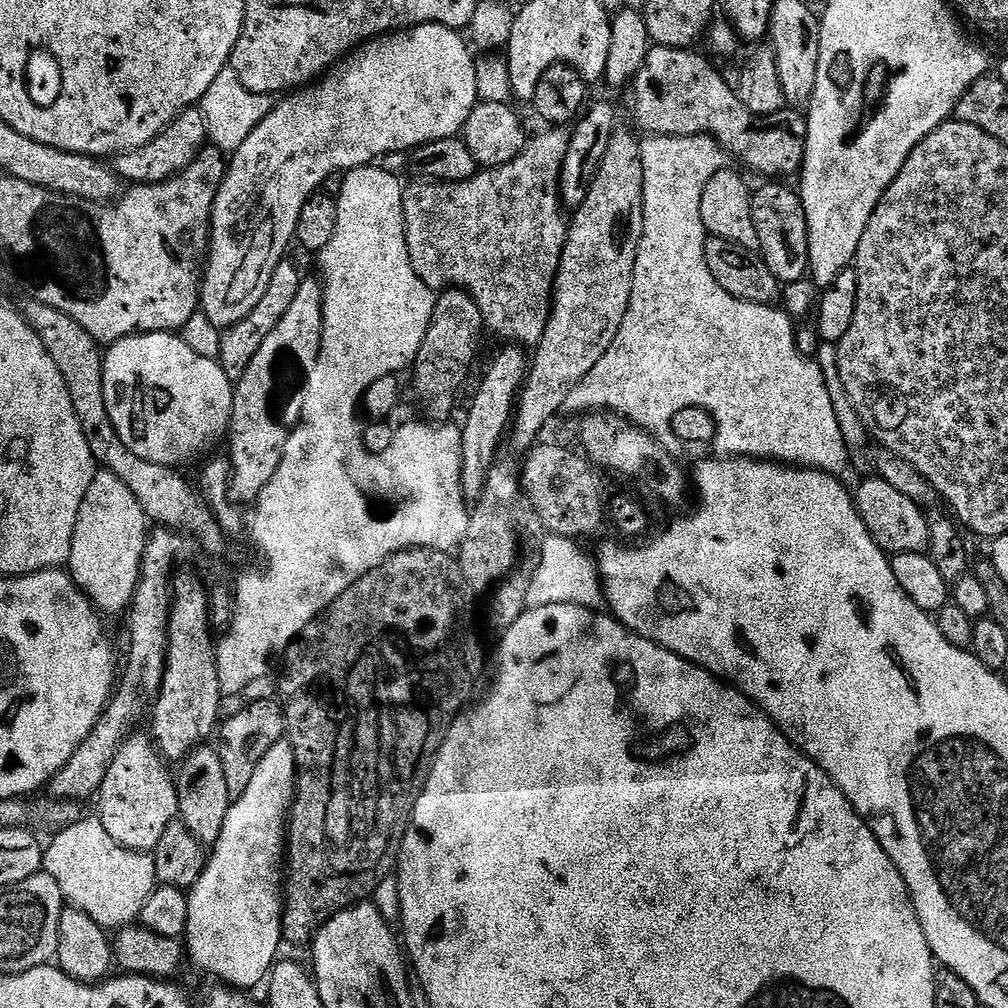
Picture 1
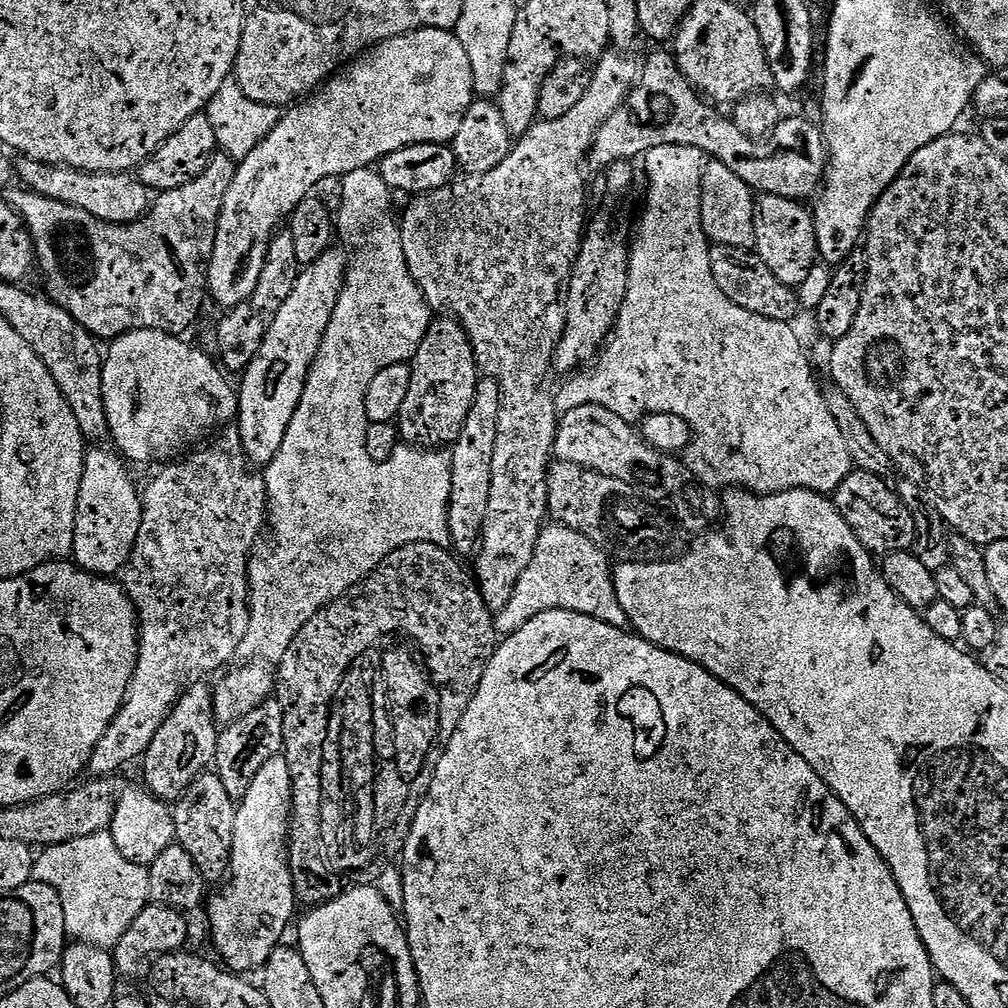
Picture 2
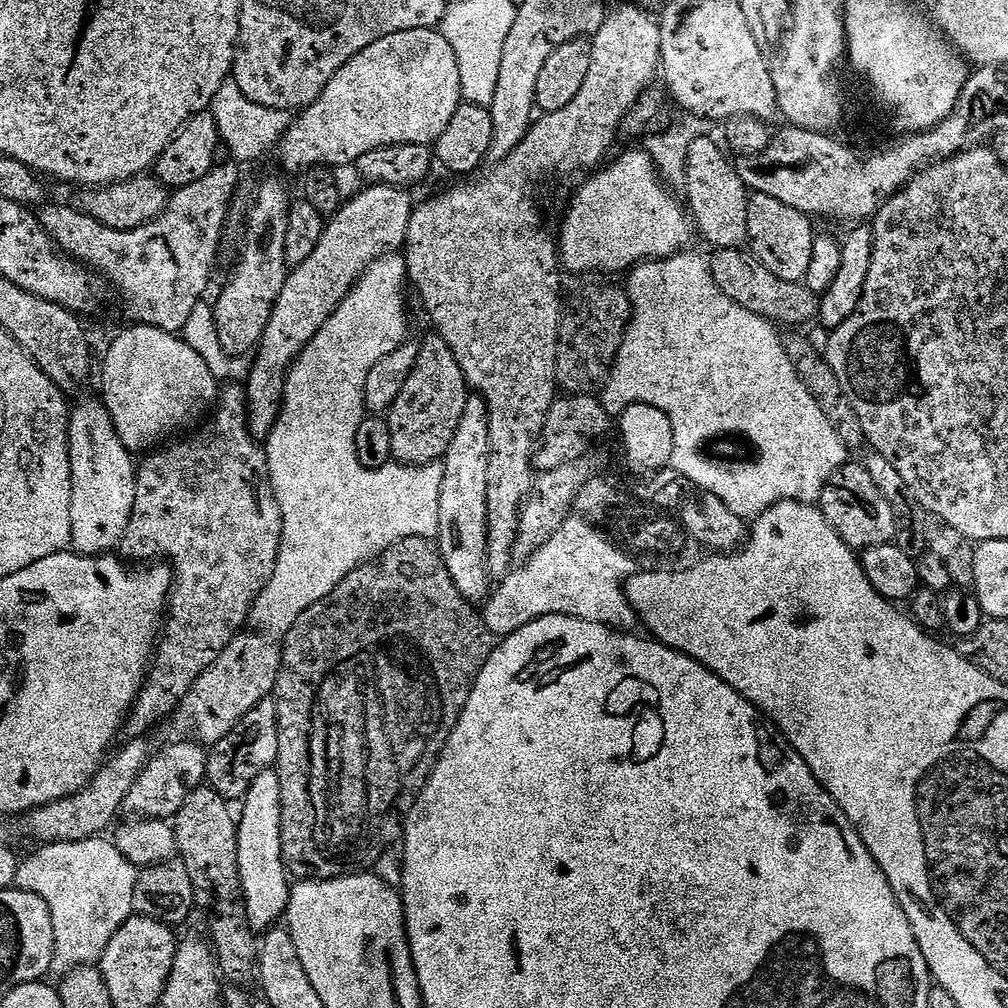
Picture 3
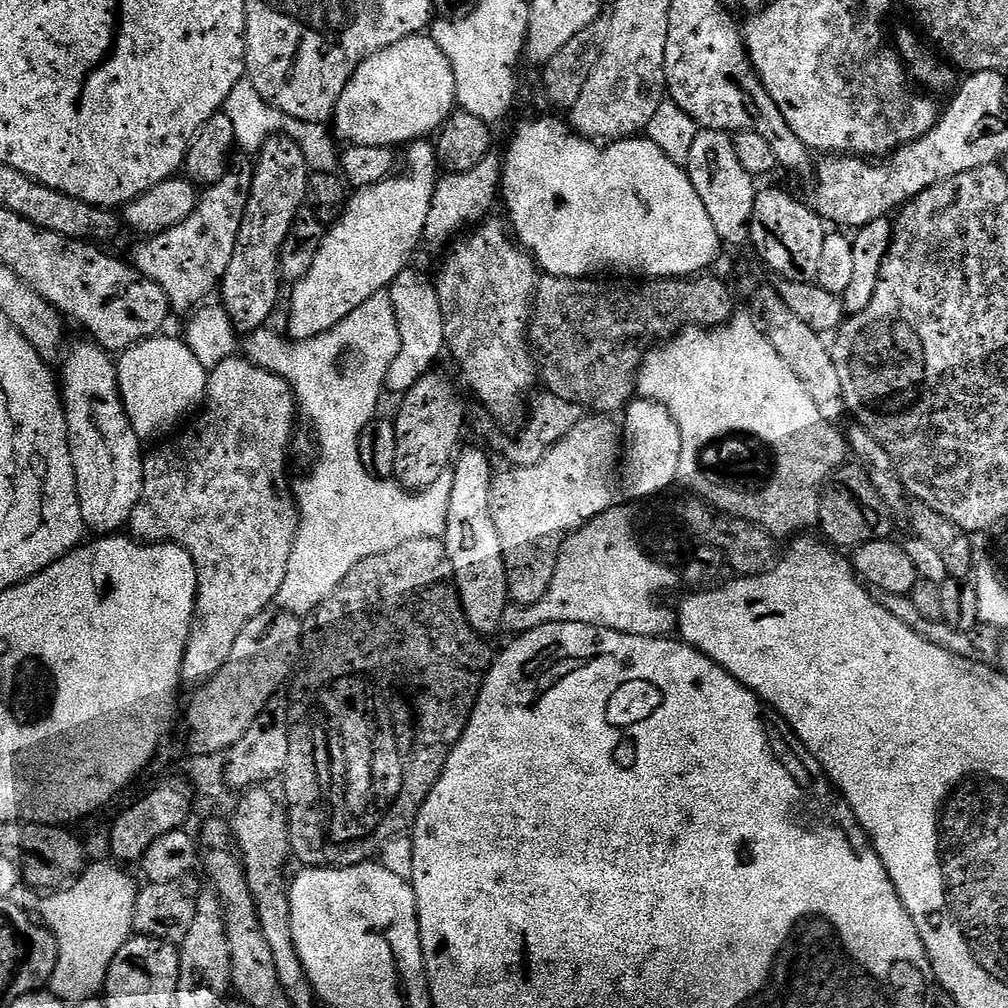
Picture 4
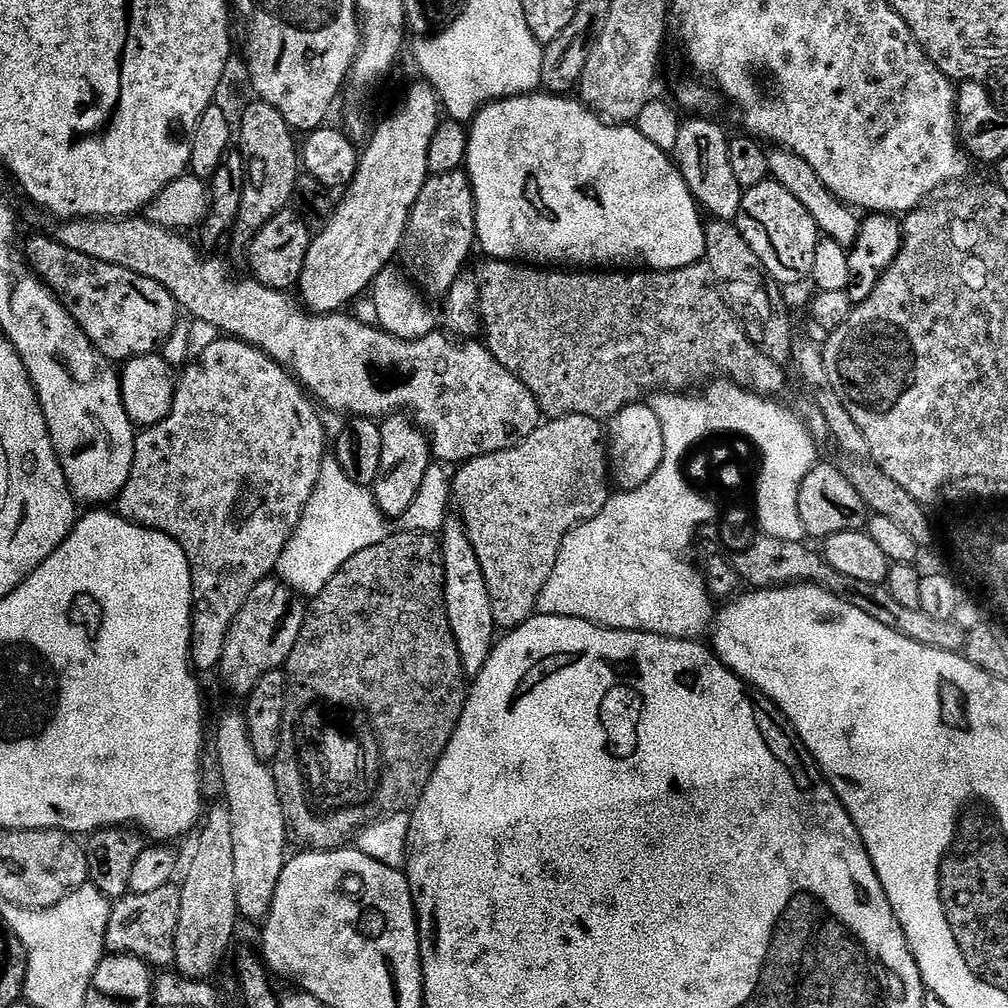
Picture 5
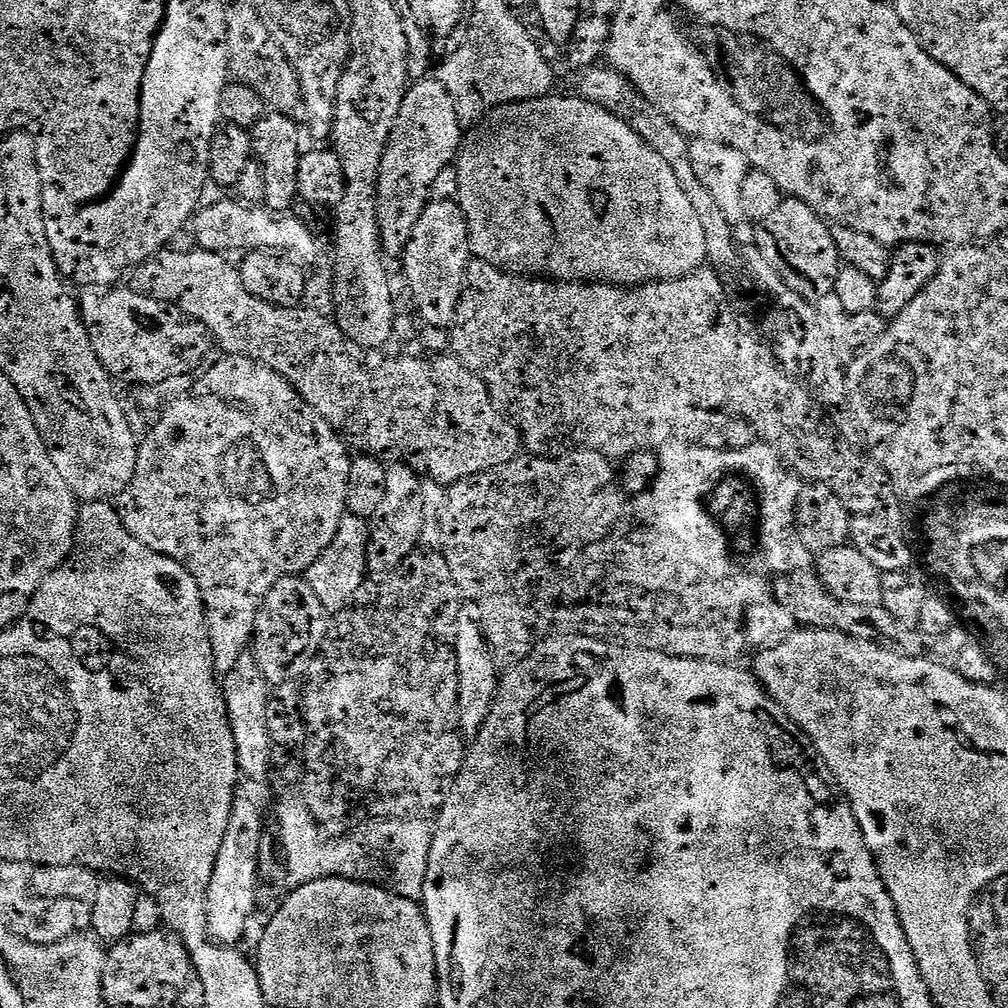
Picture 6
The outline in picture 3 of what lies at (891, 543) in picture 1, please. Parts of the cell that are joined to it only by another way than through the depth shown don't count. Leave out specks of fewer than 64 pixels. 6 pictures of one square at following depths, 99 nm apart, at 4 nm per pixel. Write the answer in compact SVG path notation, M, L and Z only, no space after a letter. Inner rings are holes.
M849 462L823 488L818 507L843 541L853 550L863 552L867 548L893 543L897 539L898 522L889 500L875 476L873 478L862 465Z

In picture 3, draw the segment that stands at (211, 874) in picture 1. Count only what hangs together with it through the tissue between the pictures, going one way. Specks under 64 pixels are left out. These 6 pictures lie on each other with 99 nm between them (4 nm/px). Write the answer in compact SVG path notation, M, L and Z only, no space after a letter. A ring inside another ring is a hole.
M275 770L258 774L242 799L244 809L238 812L238 866L244 883L244 905L253 929L268 930L288 911L290 883L284 873L286 861L282 850L279 778Z

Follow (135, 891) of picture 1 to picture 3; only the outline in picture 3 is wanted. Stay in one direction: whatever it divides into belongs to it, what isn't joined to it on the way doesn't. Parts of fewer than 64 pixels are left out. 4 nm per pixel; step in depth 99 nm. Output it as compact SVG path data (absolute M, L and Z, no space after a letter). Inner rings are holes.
M93 838L82 842L62 842L37 847L37 852L29 860L21 863L16 875L15 887L24 892L33 892L42 897L50 910L54 922L54 942L56 943L55 963L64 966L92 966L99 961L106 950L110 938L134 914L134 886L138 869L116 848L108 838Z

